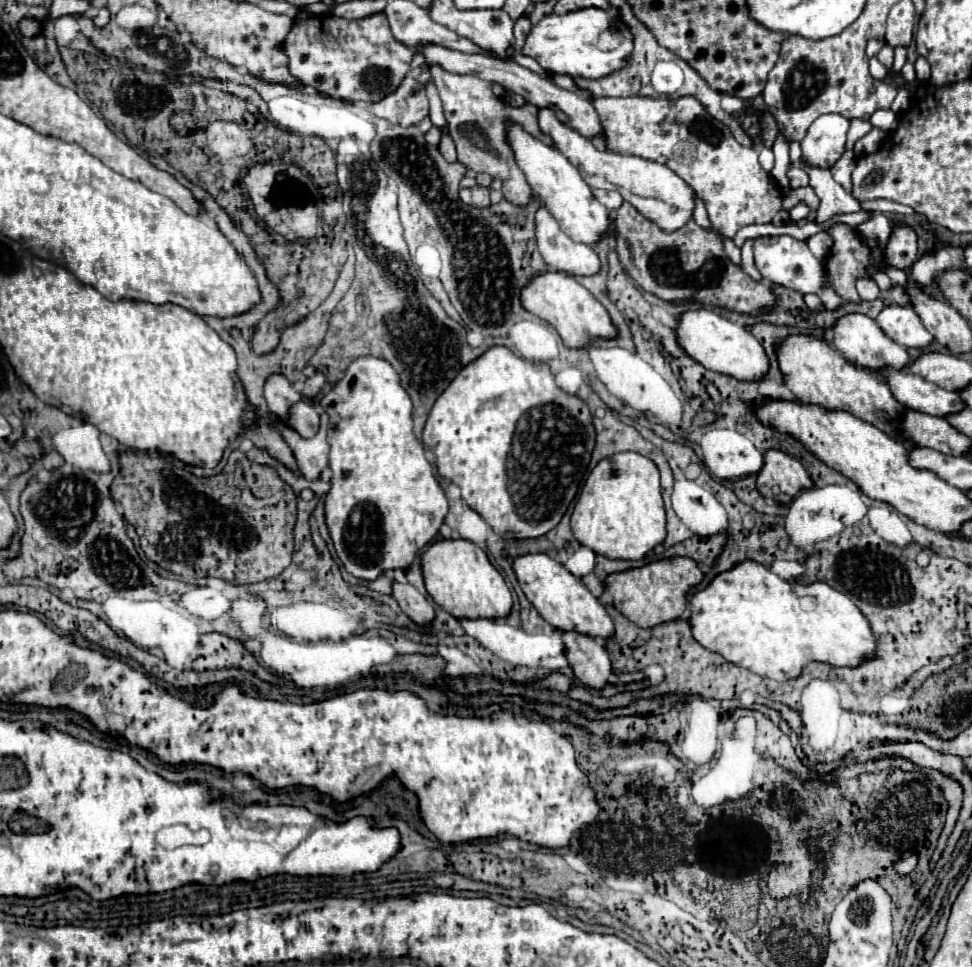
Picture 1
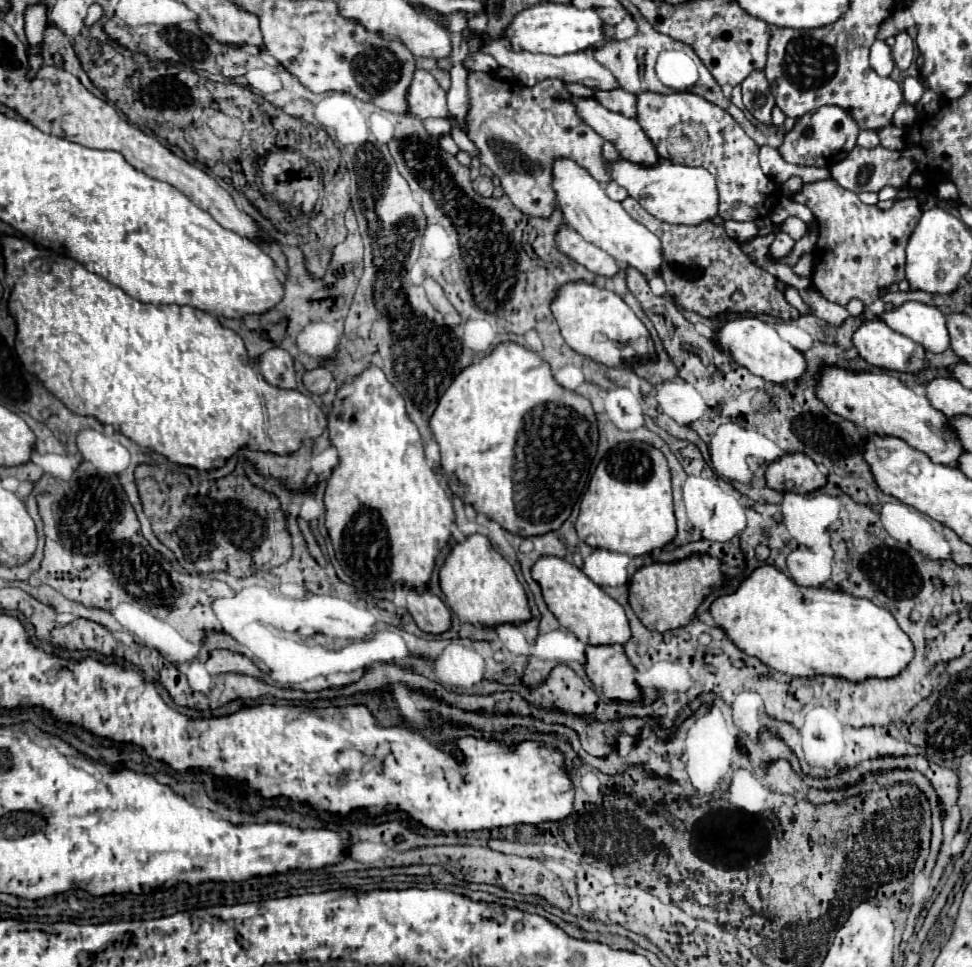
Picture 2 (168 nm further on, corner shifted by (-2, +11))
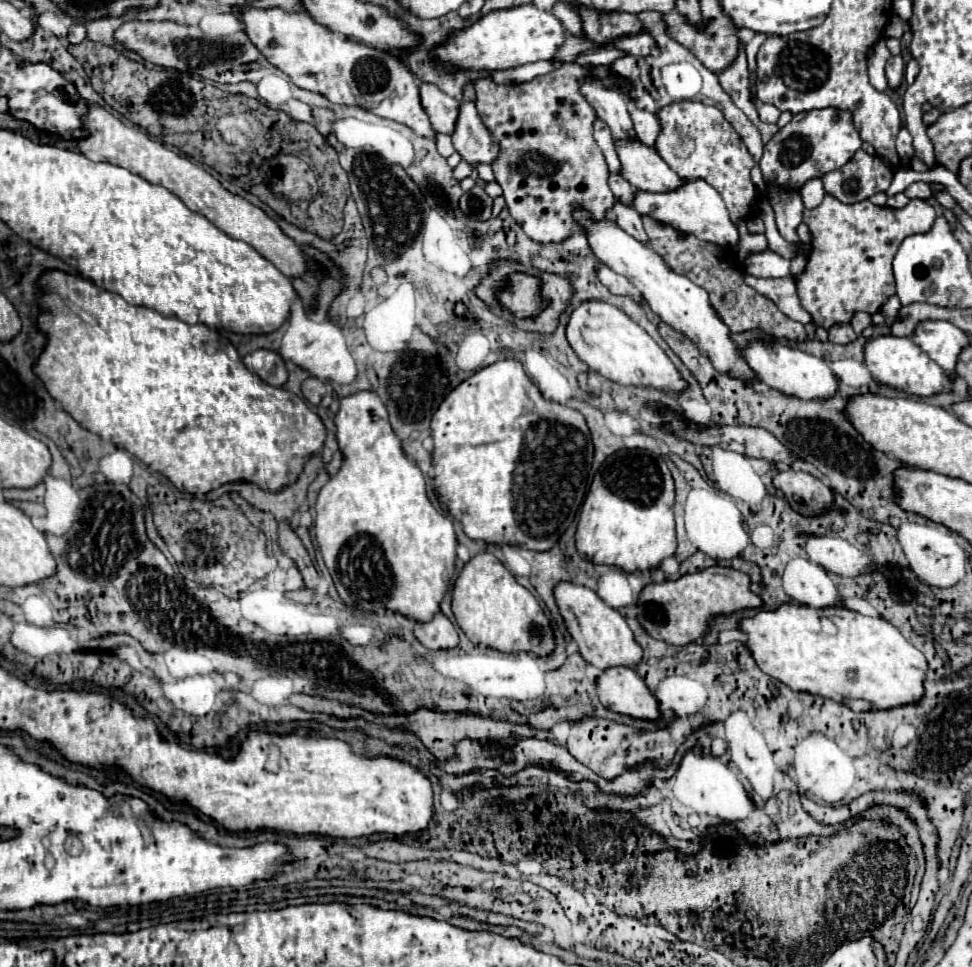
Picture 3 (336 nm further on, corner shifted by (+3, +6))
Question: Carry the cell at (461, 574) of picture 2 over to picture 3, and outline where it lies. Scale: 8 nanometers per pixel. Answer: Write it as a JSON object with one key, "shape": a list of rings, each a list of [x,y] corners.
{"shape":[[[478,553],[462,567],[452,589],[452,613],[472,643],[482,643],[504,653],[526,651],[534,655],[548,655],[554,647],[548,617],[536,597],[518,585],[514,575],[490,553]]]}

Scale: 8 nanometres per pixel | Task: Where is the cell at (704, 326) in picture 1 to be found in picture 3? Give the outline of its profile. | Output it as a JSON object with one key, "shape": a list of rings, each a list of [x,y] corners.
{"shape":[[[750,339],[748,345],[744,349],[740,349],[740,353],[742,353],[744,361],[748,363],[748,367],[756,373],[756,377],[762,383],[766,383],[768,387],[772,387],[784,395],[798,397],[798,399],[828,399],[836,391],[838,379],[828,369],[824,359],[804,353],[796,347],[780,345],[776,341],[772,341],[772,345],[766,345],[760,339]]]}

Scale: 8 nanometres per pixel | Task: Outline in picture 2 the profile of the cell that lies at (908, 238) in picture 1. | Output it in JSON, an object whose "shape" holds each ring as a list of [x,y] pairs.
{"shape":[[[833,178],[805,184],[795,202],[805,204],[819,226],[819,240],[813,248],[813,288],[829,302],[845,306],[851,298],[859,298],[865,306],[879,298],[883,286],[899,284],[905,278],[903,254],[913,228],[917,226],[923,210],[915,198],[895,202],[893,208],[881,210],[867,206],[857,194],[843,190]]]}

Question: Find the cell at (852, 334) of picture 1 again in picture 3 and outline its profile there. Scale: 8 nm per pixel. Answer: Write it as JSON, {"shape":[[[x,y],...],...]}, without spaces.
{"shape":[[[880,335],[868,339],[864,345],[864,365],[872,373],[872,377],[880,383],[886,383],[898,391],[918,397],[930,397],[944,389],[948,381],[946,371],[942,371],[918,345],[914,345],[908,337],[894,337],[894,335]]]}

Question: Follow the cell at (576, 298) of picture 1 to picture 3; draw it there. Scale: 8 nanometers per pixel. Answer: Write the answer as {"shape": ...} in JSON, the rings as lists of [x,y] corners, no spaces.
{"shape":[[[604,301],[580,303],[566,325],[566,339],[574,353],[596,373],[620,385],[644,385],[662,391],[680,391],[686,381],[674,369],[672,361],[658,343],[624,311]]]}

